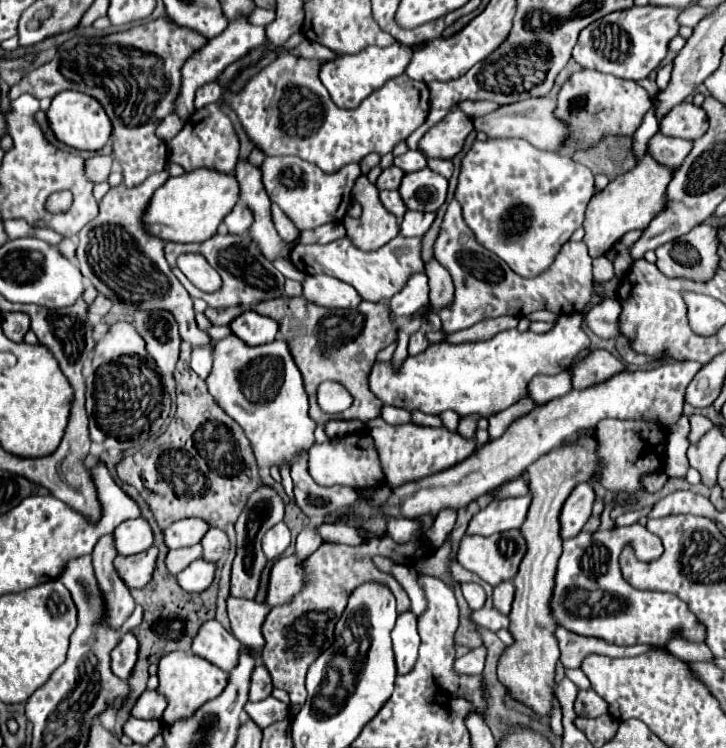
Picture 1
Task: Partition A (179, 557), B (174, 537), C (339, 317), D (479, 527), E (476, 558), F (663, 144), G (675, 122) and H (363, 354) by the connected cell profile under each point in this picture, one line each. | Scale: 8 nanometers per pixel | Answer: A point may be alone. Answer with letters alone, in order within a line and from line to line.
A
B
C H
D
E
F
G

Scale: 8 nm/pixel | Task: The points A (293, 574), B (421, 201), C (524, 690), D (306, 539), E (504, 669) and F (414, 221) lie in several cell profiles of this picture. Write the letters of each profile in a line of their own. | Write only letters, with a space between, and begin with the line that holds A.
A
B
C E
D
F

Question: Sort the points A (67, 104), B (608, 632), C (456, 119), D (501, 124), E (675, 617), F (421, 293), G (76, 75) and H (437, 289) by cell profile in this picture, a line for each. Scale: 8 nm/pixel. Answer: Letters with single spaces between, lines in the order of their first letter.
A
B E
C
D
F
G
H

